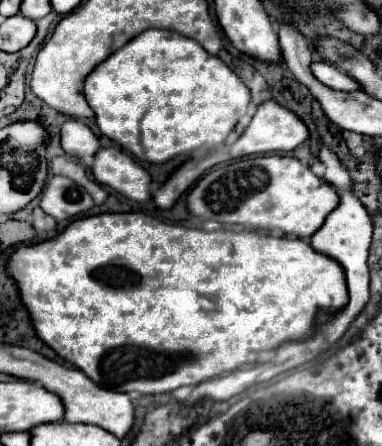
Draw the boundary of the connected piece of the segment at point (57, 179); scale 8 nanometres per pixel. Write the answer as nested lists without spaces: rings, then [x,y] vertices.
[[[54,175],[42,193],[40,207],[56,221],[66,221],[88,213],[94,207],[94,201],[84,187],[76,185],[68,177]]]

